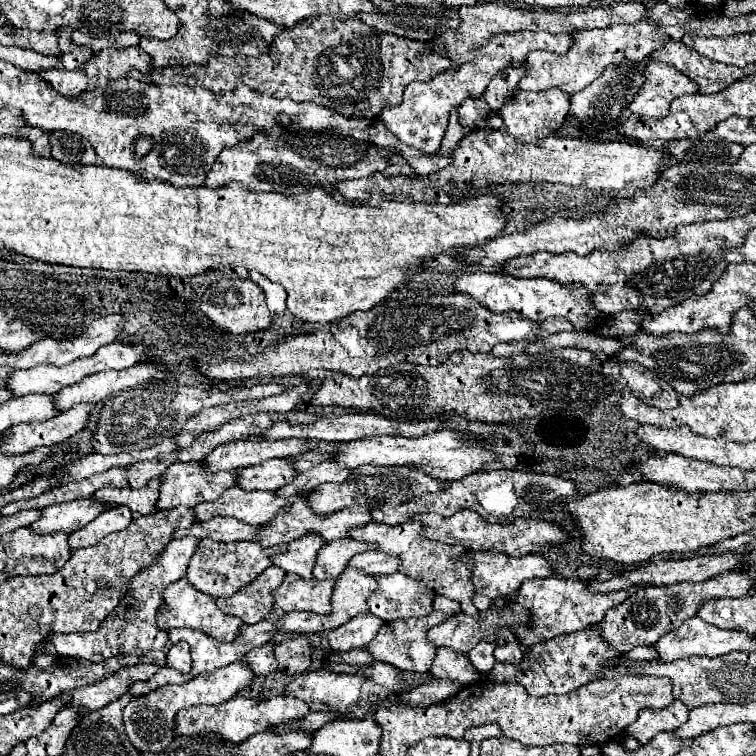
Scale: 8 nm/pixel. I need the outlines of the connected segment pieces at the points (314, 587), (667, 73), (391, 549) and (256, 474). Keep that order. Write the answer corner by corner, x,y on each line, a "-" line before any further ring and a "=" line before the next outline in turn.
287,574
283,584
275,588
273,600
275,606
279,606
283,612
305,610
305,612
329,614
333,584
335,580
315,580
315,578
303,580
297,574
=
651,62
645,70
645,76
647,82
629,104
629,110
639,116
663,118
669,112
671,100
697,92
697,84
693,84
683,72
669,64
=
371,522
371,524
363,524
363,528
351,528
349,538
359,540
359,542
367,542
367,544
375,544
379,552
387,552
391,556
397,556
401,560
399,570
403,574
407,574
409,578
417,578
417,580
425,582
427,588
431,588
431,590
435,590
443,596
459,600
463,604
461,606
463,612
479,618
479,612
471,602
471,598
475,594
473,586
471,586
471,570
469,570
467,564
451,562
457,556
461,556
465,550
459,548
459,546
447,546
447,544
441,544
441,542
431,542
427,538
421,538
419,528
421,528
419,522
405,522
403,526
401,524
389,526
389,524
=
267,460
257,466
237,470
237,486
243,490
277,490
295,476
293,464
287,460

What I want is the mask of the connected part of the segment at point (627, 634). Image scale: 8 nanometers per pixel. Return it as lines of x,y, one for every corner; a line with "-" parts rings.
727,572
727,574
713,576
711,580
705,580
701,584
679,582
671,586
641,588
623,604
609,608
605,618
597,624
597,628
601,630
601,636
607,642
607,646
611,646
619,654
627,654
635,646
653,646
663,634
679,628
683,620
695,616
701,604
715,598
725,598
725,596
729,598
747,596
751,594
751,586
753,582
745,572

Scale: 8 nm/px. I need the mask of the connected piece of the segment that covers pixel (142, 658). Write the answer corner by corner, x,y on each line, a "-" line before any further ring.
155,650
155,652
147,652
147,654
139,654
139,656
133,656
137,662
151,662
155,666
167,666
167,658
165,658
165,652
163,650

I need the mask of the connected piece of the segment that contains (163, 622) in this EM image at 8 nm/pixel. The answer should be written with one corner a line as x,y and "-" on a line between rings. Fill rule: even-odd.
185,578
177,580
175,584
169,584
167,590
163,592
165,604
161,606
159,612
159,628
169,630
169,628
191,628
205,632
207,636
213,636
219,642
233,642
239,636
241,630
241,620
229,614
223,614
215,600
211,596
205,596
203,592
195,590

